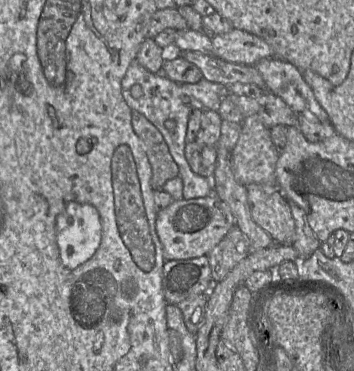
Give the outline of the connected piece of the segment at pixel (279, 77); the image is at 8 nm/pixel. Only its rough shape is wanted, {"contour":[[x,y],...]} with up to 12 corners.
{"contour":[[271,57],[254,66],[267,91],[297,115],[330,122],[295,65]]}

